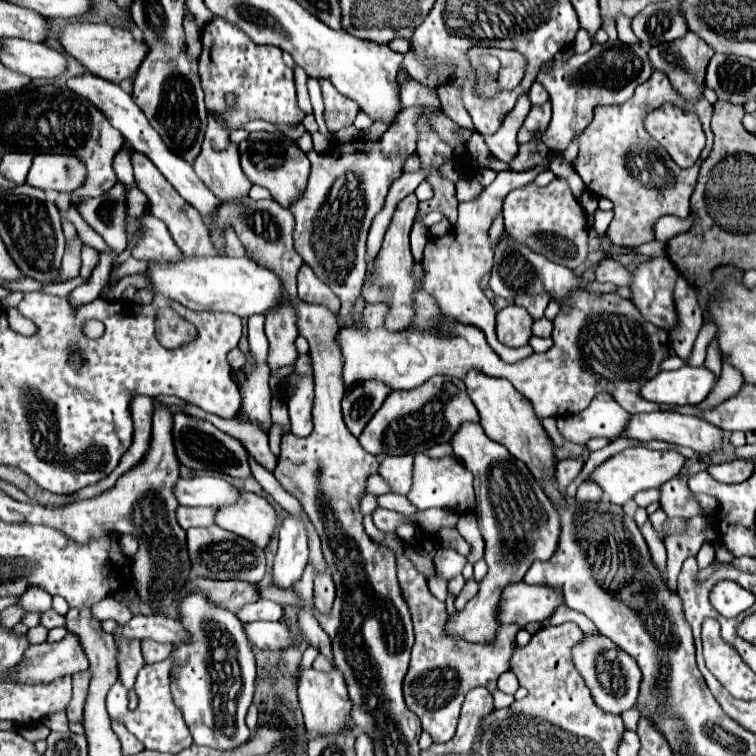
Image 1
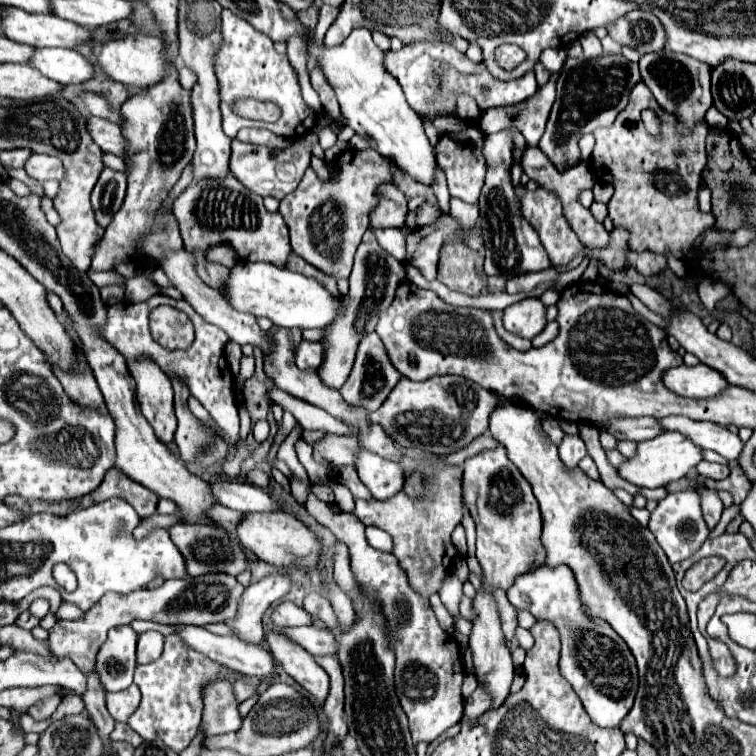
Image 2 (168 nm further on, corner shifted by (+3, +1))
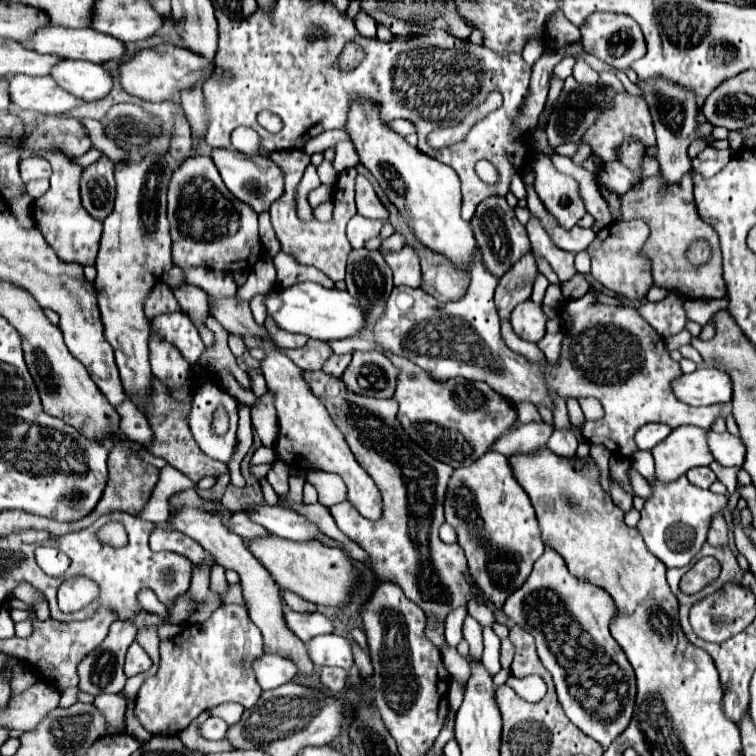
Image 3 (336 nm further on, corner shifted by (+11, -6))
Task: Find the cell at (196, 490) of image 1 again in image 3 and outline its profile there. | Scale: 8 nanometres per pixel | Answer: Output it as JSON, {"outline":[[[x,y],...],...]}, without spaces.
{"outline":[[[256,505],[250,509],[250,517],[264,525],[272,535],[280,535],[292,541],[314,541],[322,533],[314,521],[282,505]]]}

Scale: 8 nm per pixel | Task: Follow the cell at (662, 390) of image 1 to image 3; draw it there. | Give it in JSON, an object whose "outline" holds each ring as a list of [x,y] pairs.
{"outline":[[[698,367],[694,373],[688,375],[680,375],[680,379],[676,379],[672,383],[672,389],[676,393],[676,397],[688,405],[716,405],[716,403],[730,403],[732,401],[732,379],[726,371],[720,371],[716,367]]]}

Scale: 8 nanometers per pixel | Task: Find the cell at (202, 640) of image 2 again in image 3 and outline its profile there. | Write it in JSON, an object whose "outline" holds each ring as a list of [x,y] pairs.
{"outline":[[[262,655],[254,663],[254,671],[262,689],[276,689],[300,675],[296,663],[282,655]]]}

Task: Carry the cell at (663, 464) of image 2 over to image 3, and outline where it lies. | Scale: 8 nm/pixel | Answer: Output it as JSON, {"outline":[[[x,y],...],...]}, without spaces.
{"outline":[[[676,427],[652,449],[656,459],[656,477],[660,481],[674,481],[692,467],[710,465],[714,455],[708,451],[706,435],[708,431],[700,427]]]}

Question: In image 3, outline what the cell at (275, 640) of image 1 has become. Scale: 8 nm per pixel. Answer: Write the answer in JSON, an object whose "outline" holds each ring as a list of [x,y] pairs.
{"outline":[[[318,635],[308,643],[308,653],[314,665],[324,667],[324,665],[334,665],[342,669],[352,669],[354,665],[354,655],[352,655],[352,645],[346,637],[340,635]]]}

